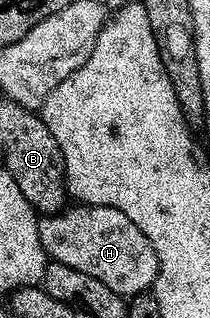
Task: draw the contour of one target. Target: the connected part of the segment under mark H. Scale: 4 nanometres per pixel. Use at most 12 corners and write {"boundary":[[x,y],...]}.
{"boundary":[[71,205],[37,223],[44,256],[130,297],[155,256],[121,209]]}

